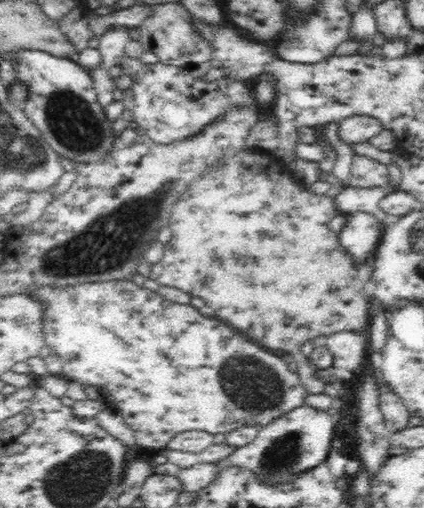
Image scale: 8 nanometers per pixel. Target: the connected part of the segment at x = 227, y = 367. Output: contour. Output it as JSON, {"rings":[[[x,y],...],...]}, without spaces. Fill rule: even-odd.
{"rings":[[[107,281],[107,283],[79,283],[79,285],[71,285],[71,287],[37,287],[37,289],[29,289],[25,291],[29,296],[37,296],[45,308],[43,309],[43,337],[45,343],[52,354],[56,354],[62,361],[63,376],[70,381],[77,381],[84,386],[93,385],[93,387],[103,387],[107,389],[113,397],[117,397],[115,403],[123,401],[123,405],[119,405],[117,409],[123,413],[123,417],[127,419],[127,425],[133,429],[136,438],[137,447],[145,447],[151,453],[160,452],[167,449],[168,444],[182,432],[187,431],[203,431],[211,434],[216,439],[231,431],[243,428],[244,426],[269,426],[271,422],[275,422],[283,415],[293,412],[300,405],[304,405],[308,392],[305,386],[301,384],[297,372],[289,368],[289,364],[277,356],[274,352],[265,351],[253,340],[247,340],[231,326],[221,323],[216,317],[205,317],[201,315],[197,309],[193,309],[191,305],[179,305],[173,303],[162,295],[157,295],[149,289],[143,289],[131,281]],[[141,385],[141,409],[137,411],[137,401],[133,401],[133,395],[137,395],[137,389]]]}

